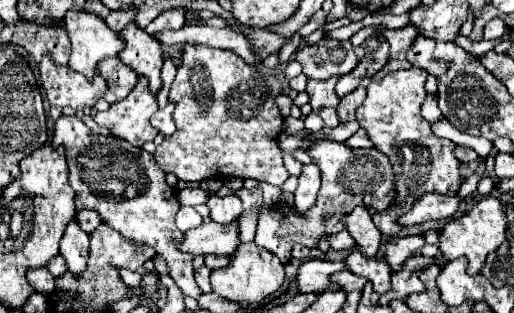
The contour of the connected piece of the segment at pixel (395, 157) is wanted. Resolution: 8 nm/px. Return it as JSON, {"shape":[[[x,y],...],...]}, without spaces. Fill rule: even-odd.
{"shape":[[[419,67],[399,69],[385,75],[381,81],[373,81],[367,87],[367,97],[357,109],[359,125],[369,133],[373,145],[389,155],[393,171],[397,175],[397,199],[401,207],[389,207],[385,213],[375,213],[373,221],[383,235],[397,235],[397,215],[407,211],[415,199],[425,193],[455,195],[461,185],[459,161],[453,153],[455,143],[433,135],[431,125],[421,117],[421,99],[425,99],[425,79],[427,71]]]}

